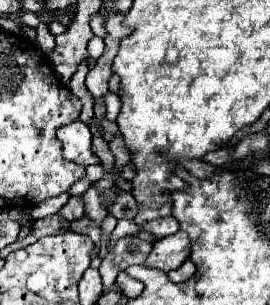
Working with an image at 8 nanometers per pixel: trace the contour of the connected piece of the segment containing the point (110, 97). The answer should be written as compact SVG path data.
M108 93L106 95L106 107L108 107L108 113L106 113L106 119L108 121L114 121L116 123L116 117L120 113L120 99L114 95L114 93Z

